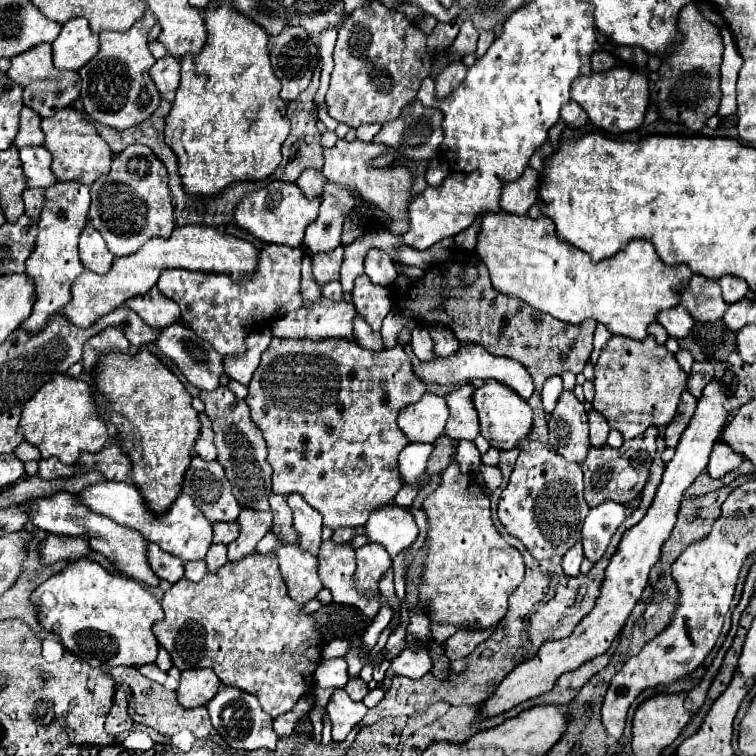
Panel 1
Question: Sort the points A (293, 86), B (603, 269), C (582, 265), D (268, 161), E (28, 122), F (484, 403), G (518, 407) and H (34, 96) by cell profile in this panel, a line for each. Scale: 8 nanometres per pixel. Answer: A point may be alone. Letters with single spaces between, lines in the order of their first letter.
A
B C
D
E
F G
H

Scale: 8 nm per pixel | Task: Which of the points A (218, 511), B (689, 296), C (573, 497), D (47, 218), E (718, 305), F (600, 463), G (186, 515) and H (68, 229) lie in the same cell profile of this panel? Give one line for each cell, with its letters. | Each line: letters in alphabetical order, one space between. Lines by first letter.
A
B E
C
D H
F
G

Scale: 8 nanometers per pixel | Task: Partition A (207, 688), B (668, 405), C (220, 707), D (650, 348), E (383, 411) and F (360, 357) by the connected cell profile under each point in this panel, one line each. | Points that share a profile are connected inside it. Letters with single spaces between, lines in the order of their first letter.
A
B D
C
E F

